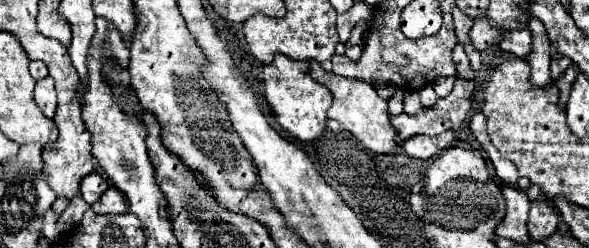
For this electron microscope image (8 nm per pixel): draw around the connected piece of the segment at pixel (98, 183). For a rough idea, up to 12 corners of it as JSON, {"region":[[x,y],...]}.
{"region":[[90,172],[80,182],[80,194],[94,204],[108,182],[98,172]]}

